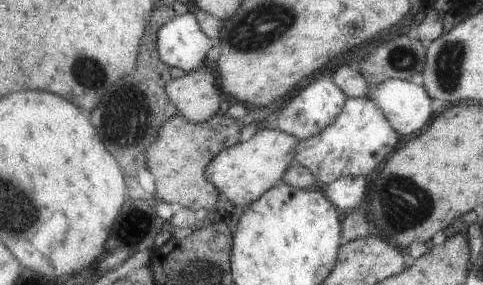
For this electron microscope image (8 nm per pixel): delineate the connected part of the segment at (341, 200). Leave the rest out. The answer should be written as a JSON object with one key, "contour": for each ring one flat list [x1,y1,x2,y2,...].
{"contour":[[364,176,340,177,321,188,336,206,342,210,352,210,366,200,368,182]]}

